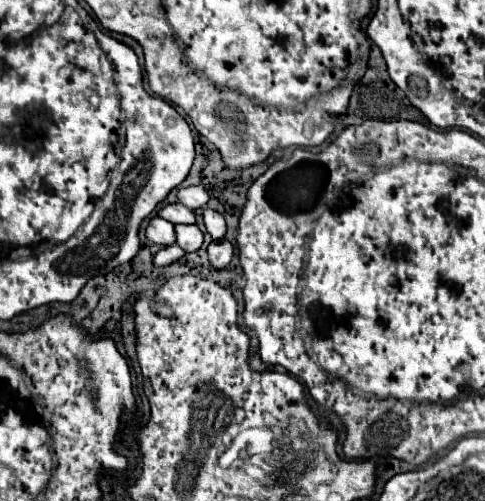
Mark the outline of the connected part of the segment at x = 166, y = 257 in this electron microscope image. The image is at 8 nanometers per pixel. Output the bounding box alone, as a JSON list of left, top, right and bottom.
[153,244,185,266]

